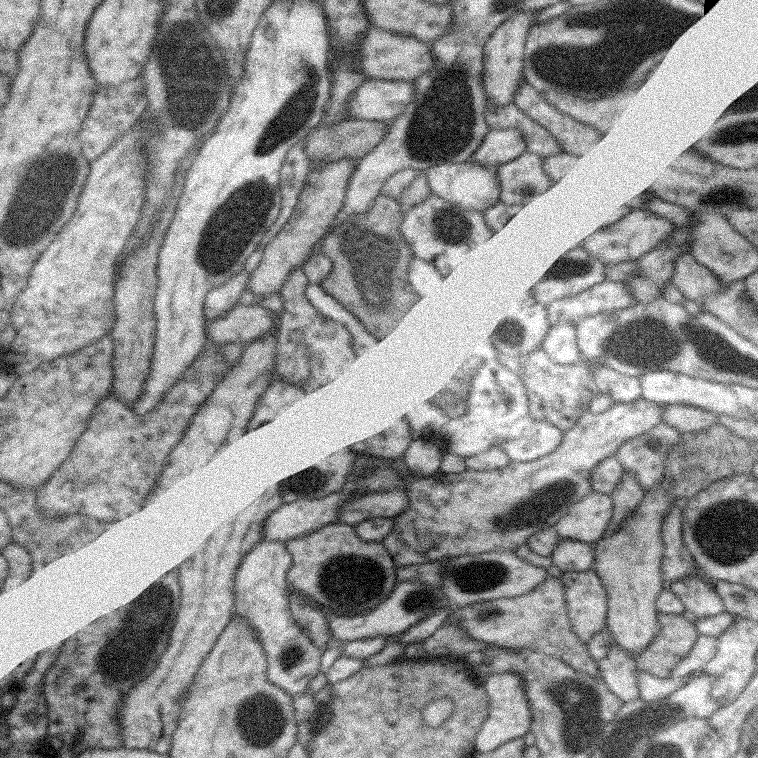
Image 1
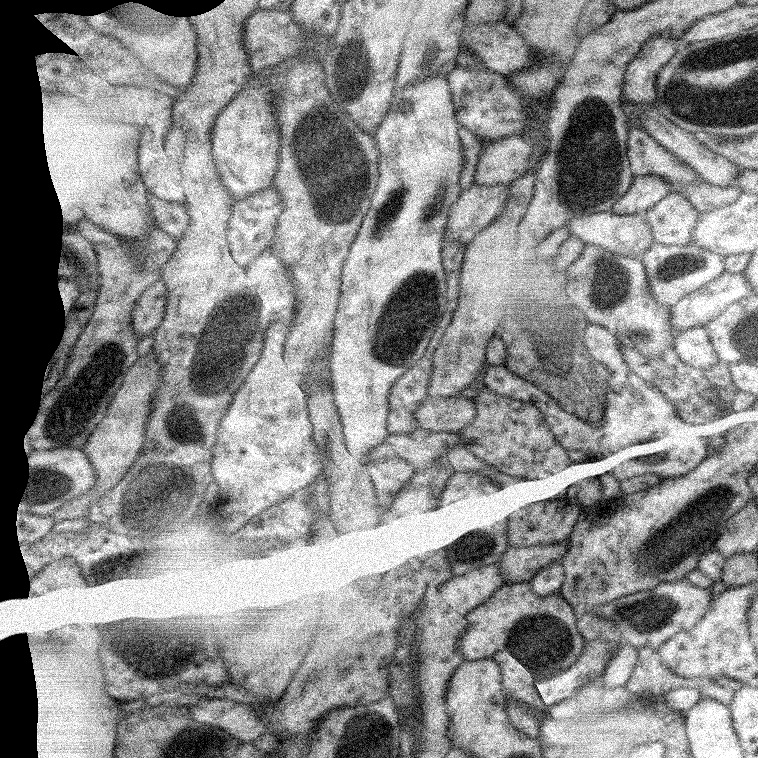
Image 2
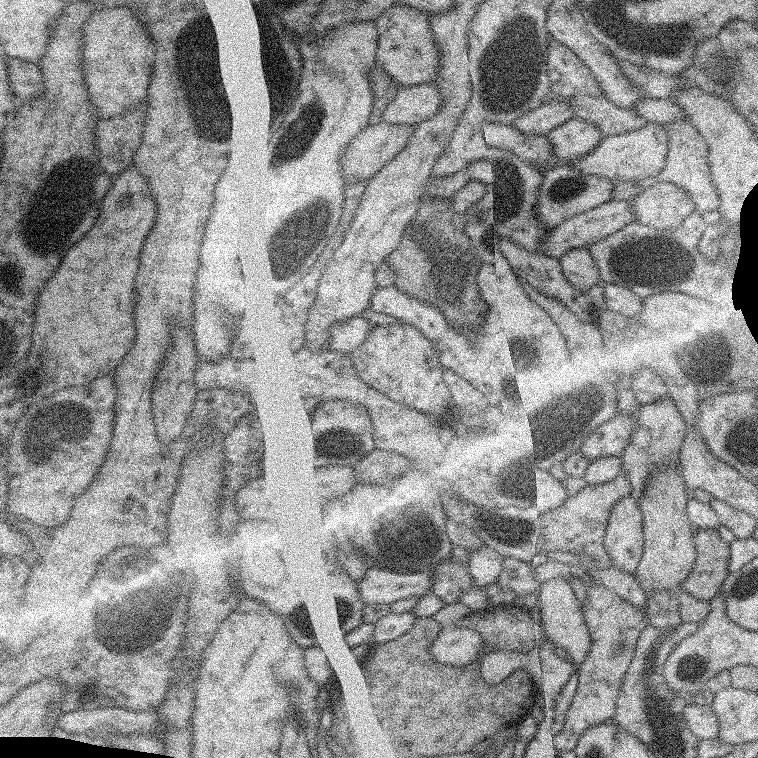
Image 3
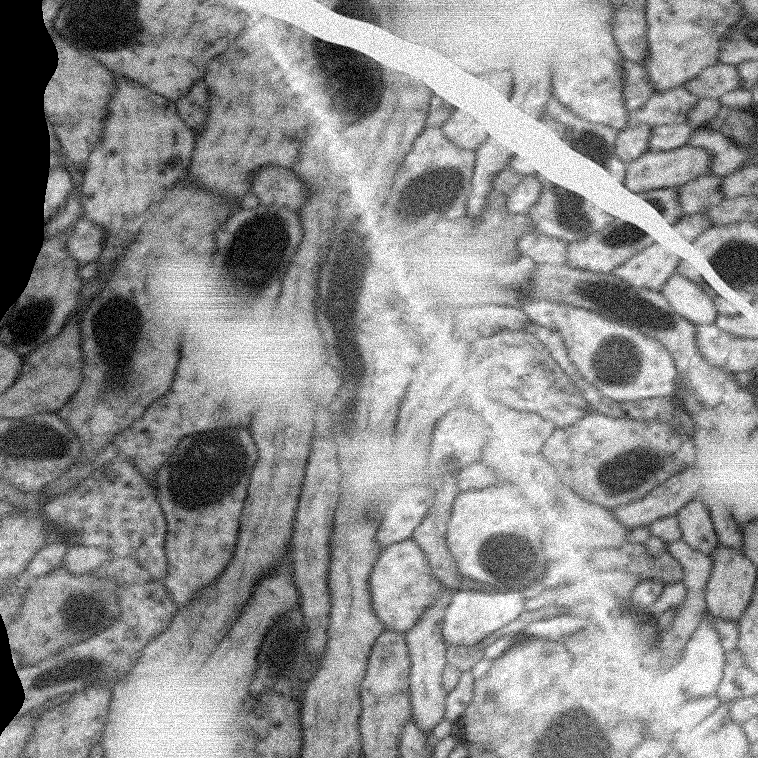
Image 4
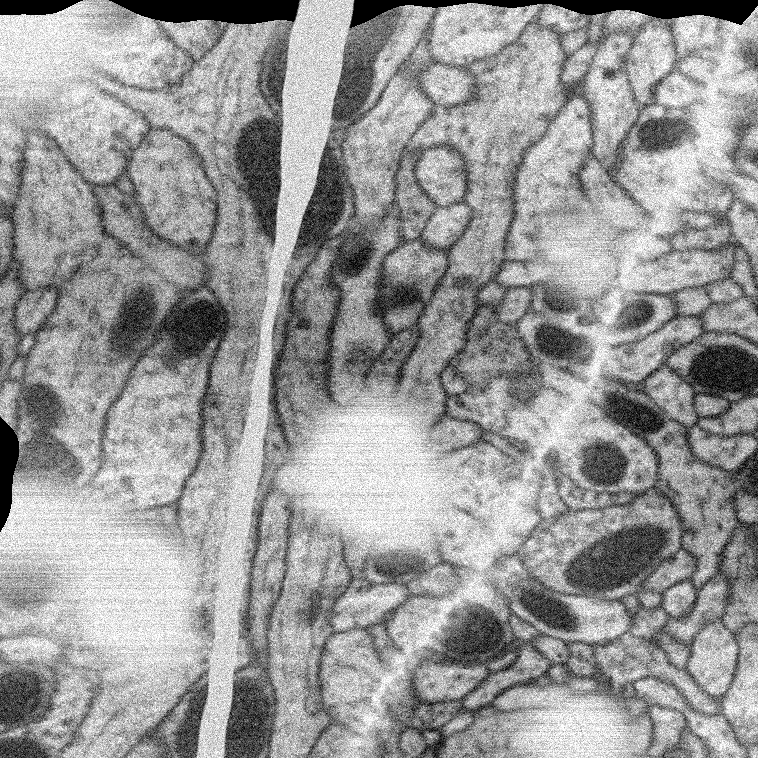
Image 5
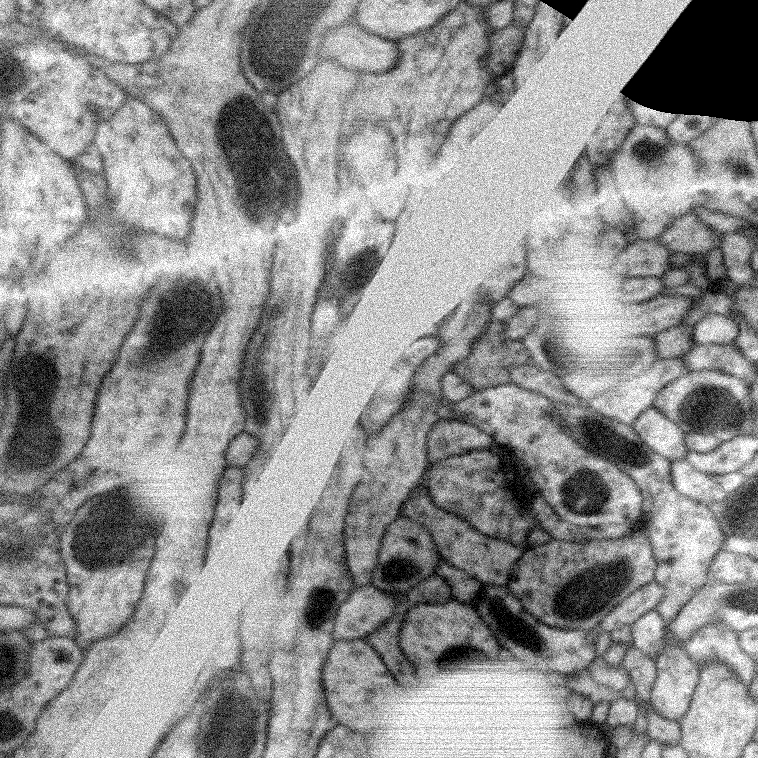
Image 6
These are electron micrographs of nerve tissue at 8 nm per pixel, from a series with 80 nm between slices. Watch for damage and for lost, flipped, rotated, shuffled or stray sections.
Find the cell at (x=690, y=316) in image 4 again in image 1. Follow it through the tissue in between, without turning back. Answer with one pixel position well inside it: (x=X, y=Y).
(x=561, y=344)

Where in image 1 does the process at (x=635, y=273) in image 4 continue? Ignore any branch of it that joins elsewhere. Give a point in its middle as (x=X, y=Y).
(x=607, y=297)

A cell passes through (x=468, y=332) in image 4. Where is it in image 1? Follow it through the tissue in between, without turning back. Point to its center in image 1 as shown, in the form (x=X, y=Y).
(x=243, y=324)

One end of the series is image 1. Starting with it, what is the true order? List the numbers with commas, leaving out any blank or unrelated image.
1, 2, 3, 5, 6, 4

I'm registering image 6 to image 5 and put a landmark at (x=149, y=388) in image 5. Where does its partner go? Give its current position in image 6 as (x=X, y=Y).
(x=141, y=364)

